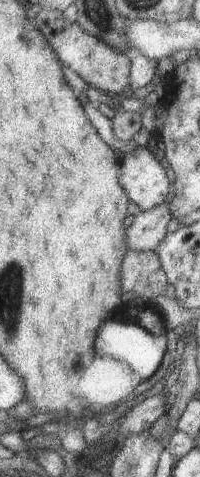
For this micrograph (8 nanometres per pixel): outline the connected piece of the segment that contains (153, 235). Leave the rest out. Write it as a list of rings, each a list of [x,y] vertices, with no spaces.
[[[169,202],[140,211],[134,217],[126,230],[127,247],[135,251],[156,251],[168,234],[167,226],[172,219]]]

